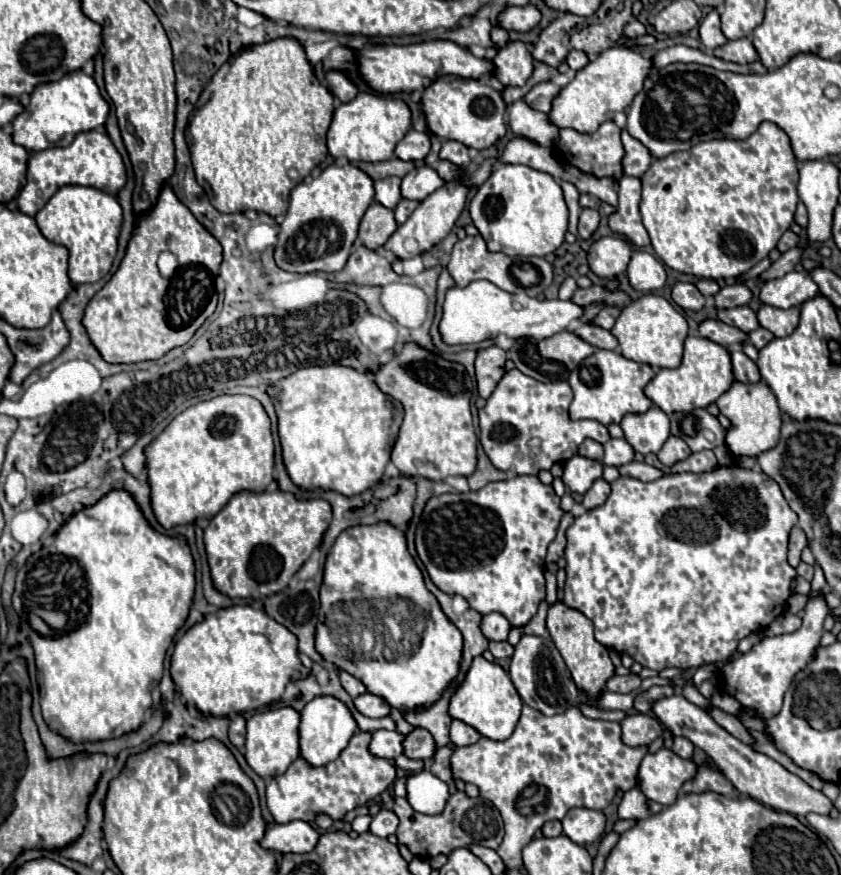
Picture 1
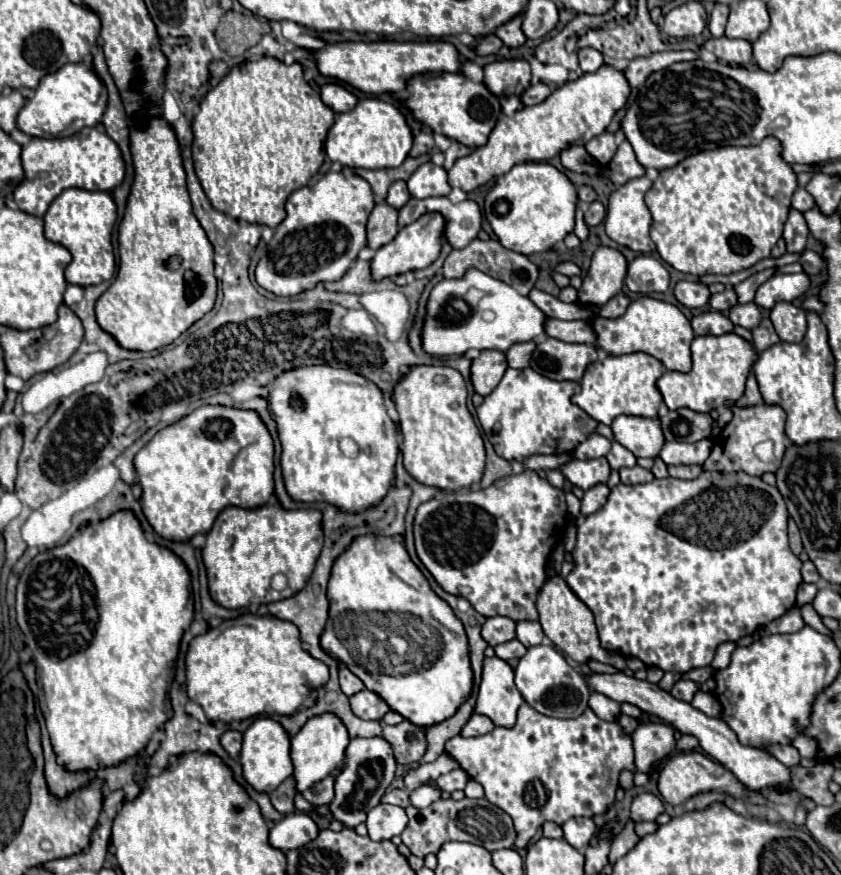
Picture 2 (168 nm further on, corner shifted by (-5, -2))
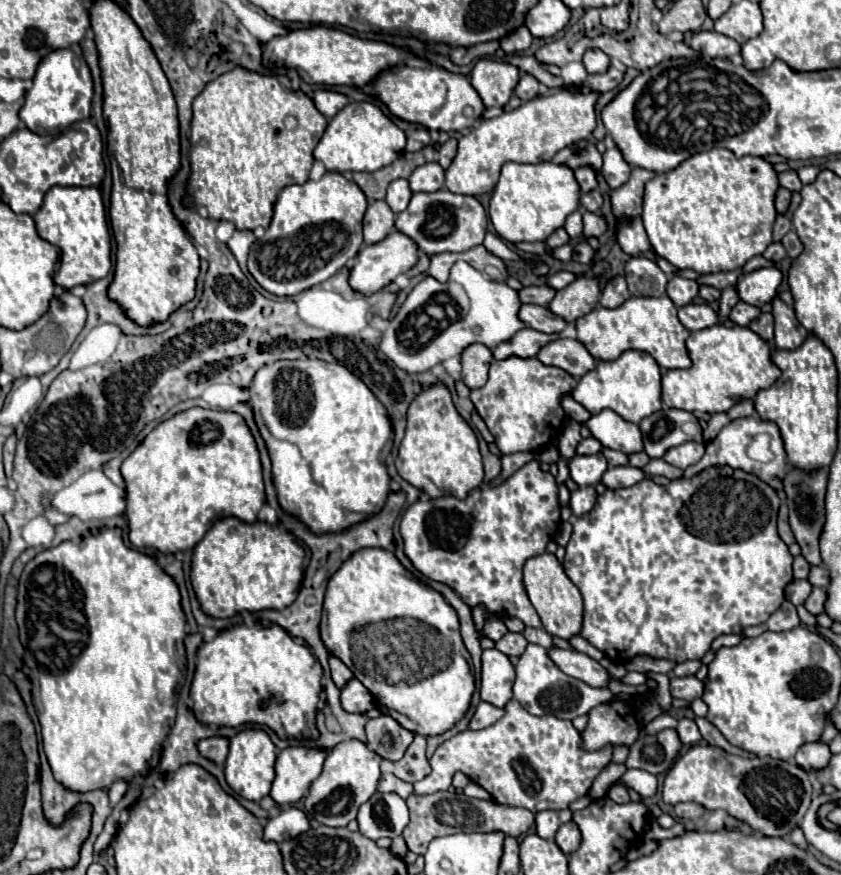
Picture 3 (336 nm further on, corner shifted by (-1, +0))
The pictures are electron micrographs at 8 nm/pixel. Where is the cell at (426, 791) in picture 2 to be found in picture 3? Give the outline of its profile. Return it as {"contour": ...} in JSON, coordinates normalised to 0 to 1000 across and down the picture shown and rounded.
{"contour":[[[606,800],[602,816],[576,834],[552,834],[526,848],[511,866],[514,885],[492,896],[492,907],[507,910],[533,903],[540,882],[552,882],[573,898],[585,914],[621,921],[630,928],[671,926],[683,914],[697,910],[709,887],[725,873],[730,853],[699,859],[692,855],[692,839],[678,823],[656,818],[633,818],[618,802]]]}

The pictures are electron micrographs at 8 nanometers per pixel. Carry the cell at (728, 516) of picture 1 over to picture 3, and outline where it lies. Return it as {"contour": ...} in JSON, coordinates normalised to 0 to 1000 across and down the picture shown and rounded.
{"contour":[[[849,533],[839,535],[825,546],[809,546],[799,549],[792,555],[778,553],[773,546],[759,551],[749,558],[737,560],[721,560],[709,578],[685,592],[680,615],[673,624],[673,638],[671,638],[671,654],[683,665],[683,670],[690,674],[694,683],[694,715],[690,727],[697,729],[702,736],[706,736],[718,750],[723,750],[730,757],[744,759],[754,750],[775,750],[775,752],[792,752],[799,757],[813,757],[813,754],[832,754],[847,738],[847,734],[859,725],[880,725],[885,718],[897,713],[908,713],[916,702],[925,697],[925,693],[932,688],[932,672],[937,665],[942,665],[942,633],[937,624],[930,619],[923,606],[923,590],[925,590],[927,571],[911,551],[899,546],[897,542],[873,537],[868,533]]]}

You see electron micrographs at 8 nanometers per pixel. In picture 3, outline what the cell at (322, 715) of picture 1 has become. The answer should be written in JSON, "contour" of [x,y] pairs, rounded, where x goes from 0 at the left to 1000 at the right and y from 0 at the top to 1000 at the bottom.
{"contour":[[[342,853],[333,857],[321,910],[335,921],[357,914],[366,905],[369,896],[380,887],[388,862],[388,855],[380,857],[364,853]]]}

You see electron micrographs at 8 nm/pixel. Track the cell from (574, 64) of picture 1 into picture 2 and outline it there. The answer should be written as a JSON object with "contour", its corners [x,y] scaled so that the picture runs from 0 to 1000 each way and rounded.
{"contour":[[[692,55],[687,59],[687,66],[690,66],[690,78],[694,82],[709,82],[718,73],[718,64],[706,55]]]}

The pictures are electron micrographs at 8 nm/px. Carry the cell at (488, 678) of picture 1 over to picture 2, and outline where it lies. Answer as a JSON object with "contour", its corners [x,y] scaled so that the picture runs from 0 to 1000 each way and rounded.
{"contour":[[[592,750],[576,754],[573,782],[568,786],[566,814],[580,818],[590,830],[609,832],[623,798],[611,782],[611,766]]]}

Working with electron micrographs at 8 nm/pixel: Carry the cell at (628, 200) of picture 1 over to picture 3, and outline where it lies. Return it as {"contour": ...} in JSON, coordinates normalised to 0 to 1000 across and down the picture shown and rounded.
{"contour":[[[754,192],[747,208],[725,222],[732,272],[737,283],[749,293],[761,293],[773,286],[773,274],[763,258],[763,219],[775,201],[773,194]]]}

